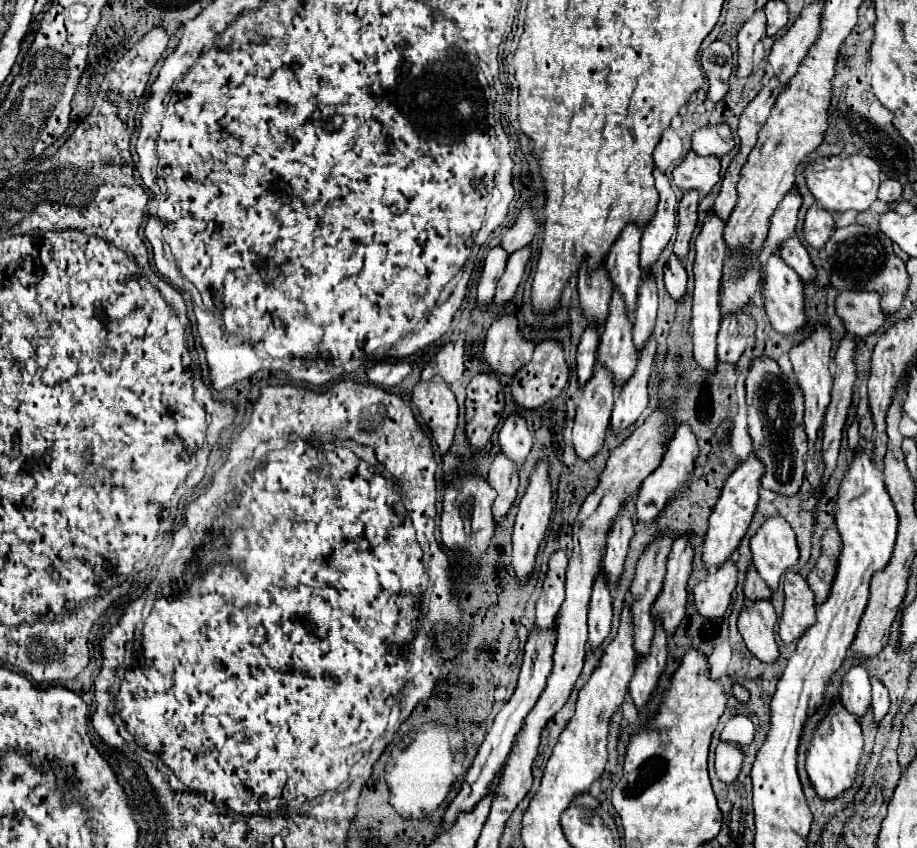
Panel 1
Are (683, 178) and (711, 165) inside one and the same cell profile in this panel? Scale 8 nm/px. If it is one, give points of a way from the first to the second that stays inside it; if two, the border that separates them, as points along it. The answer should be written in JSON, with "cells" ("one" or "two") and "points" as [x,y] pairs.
{"cells":"one","points":[[689,183]]}

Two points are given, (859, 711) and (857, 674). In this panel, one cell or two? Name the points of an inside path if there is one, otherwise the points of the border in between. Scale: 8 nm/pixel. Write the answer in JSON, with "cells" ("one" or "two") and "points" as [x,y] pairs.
{"cells":"one","points":[[856,706]]}

